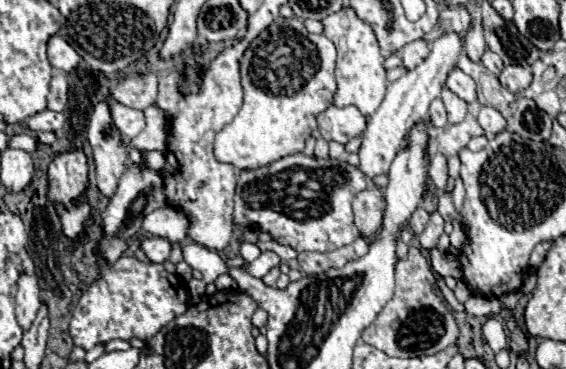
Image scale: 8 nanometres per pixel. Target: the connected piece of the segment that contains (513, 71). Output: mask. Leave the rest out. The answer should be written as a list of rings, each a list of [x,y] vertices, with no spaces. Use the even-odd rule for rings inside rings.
[[[506,66],[502,72],[500,72],[500,84],[506,86],[510,92],[522,92],[524,88],[530,86],[532,82],[532,74],[528,68],[522,68],[522,66]]]

